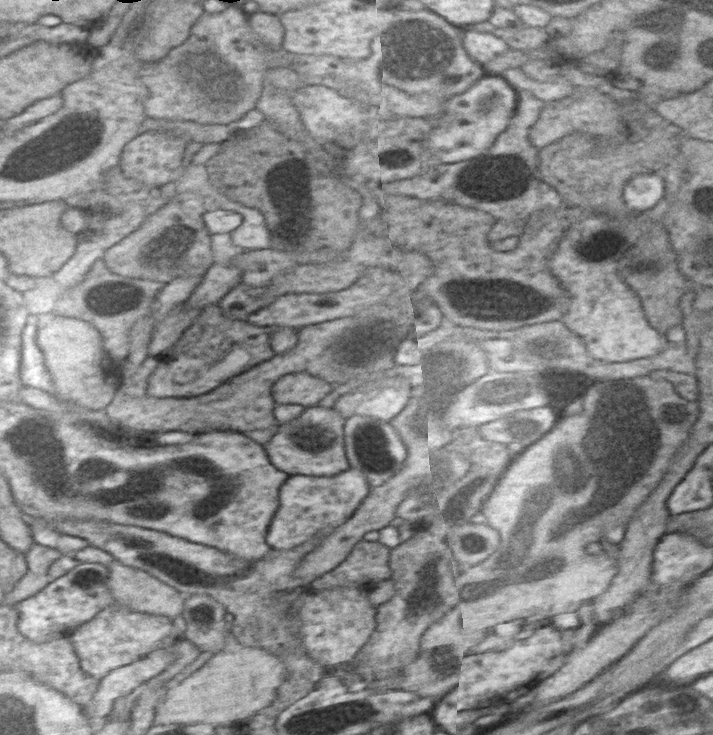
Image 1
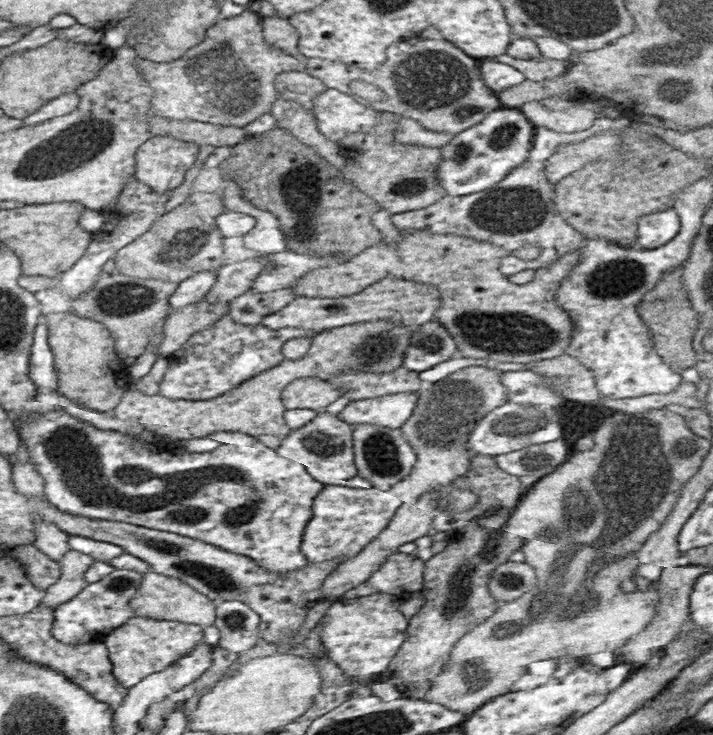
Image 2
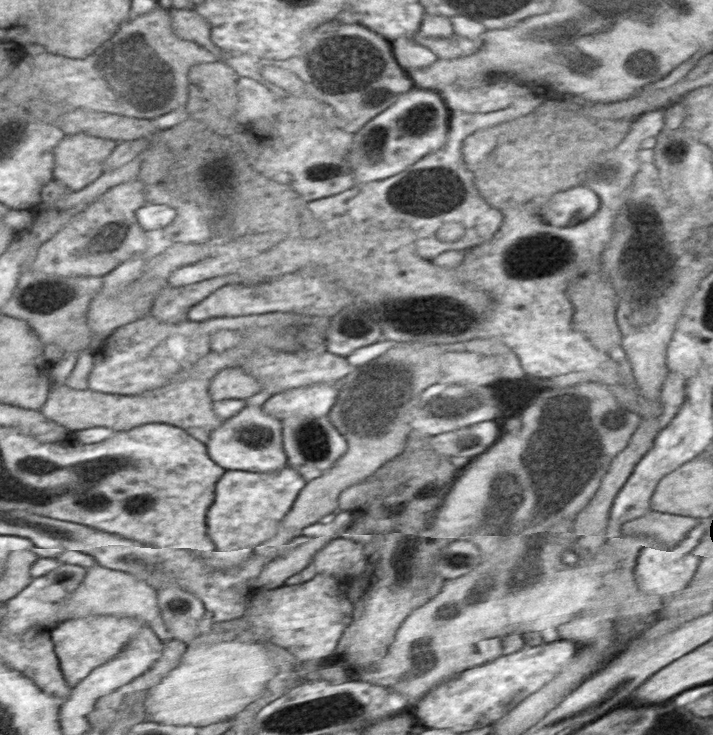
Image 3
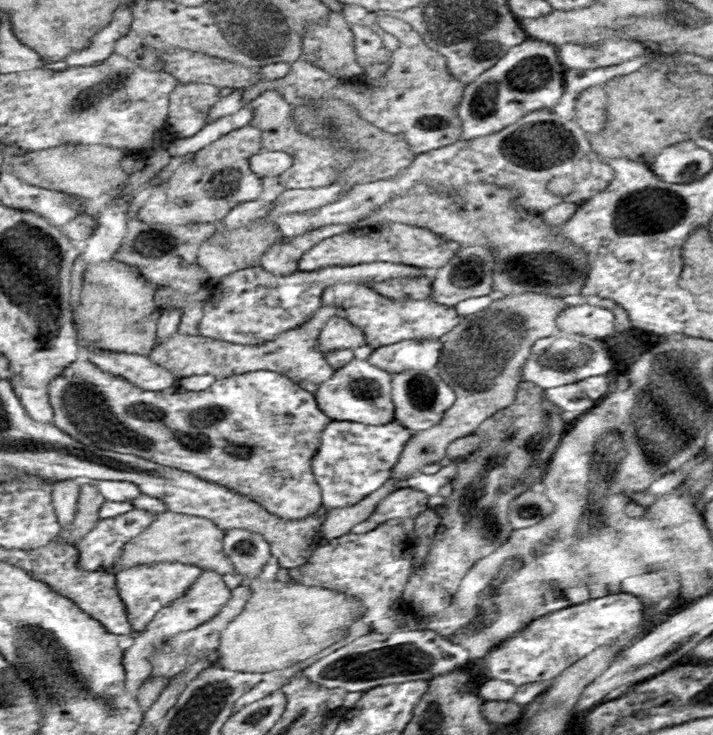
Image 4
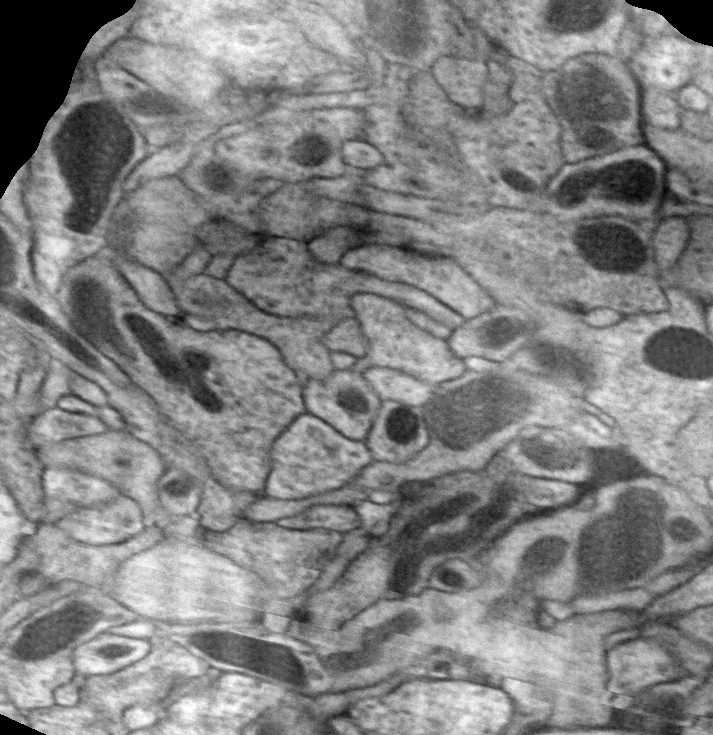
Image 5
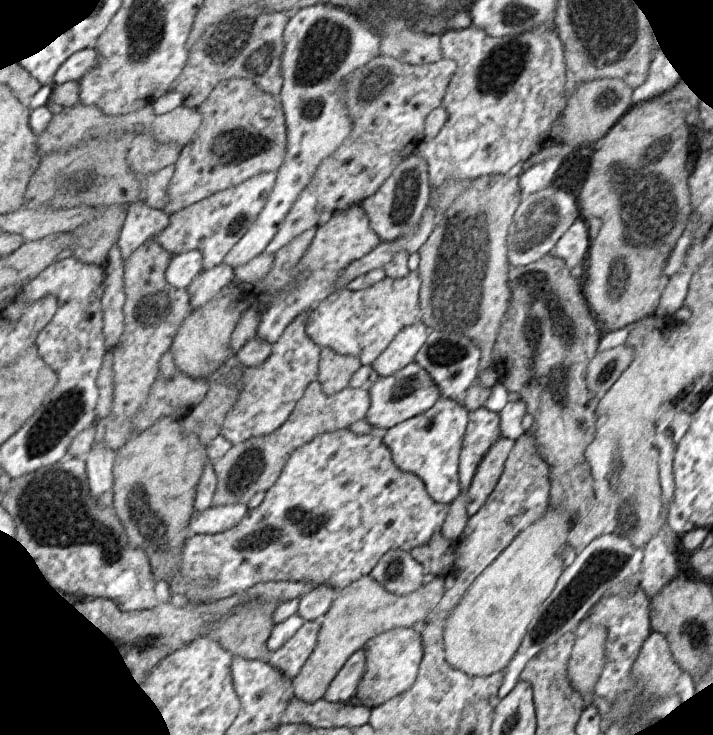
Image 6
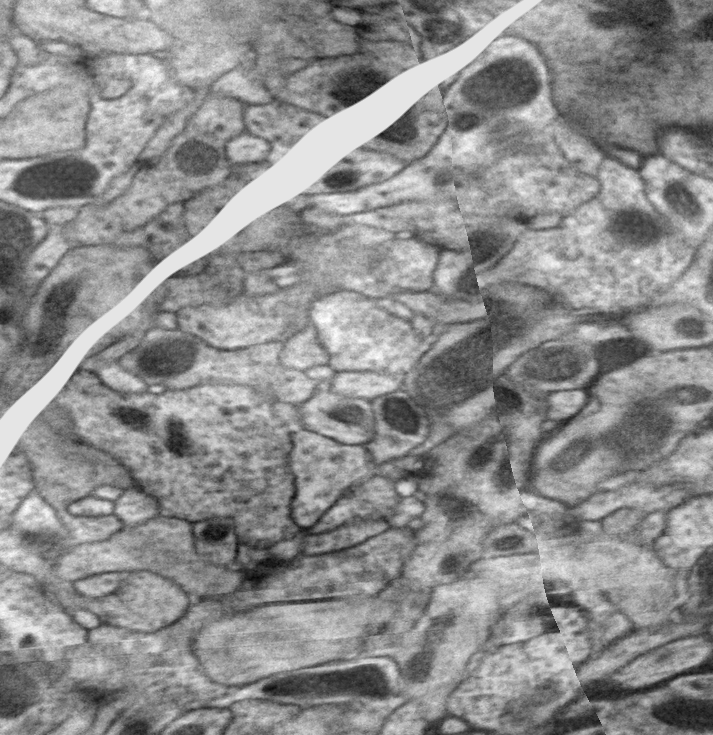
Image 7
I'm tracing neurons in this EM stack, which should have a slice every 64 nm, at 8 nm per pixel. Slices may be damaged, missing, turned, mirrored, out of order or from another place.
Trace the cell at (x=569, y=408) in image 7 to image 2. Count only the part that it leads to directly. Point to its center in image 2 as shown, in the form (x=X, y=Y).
(x=541, y=460)

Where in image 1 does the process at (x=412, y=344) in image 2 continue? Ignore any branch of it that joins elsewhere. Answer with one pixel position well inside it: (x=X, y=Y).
(x=422, y=317)

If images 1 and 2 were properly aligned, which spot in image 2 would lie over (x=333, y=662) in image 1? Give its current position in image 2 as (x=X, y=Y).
(x=365, y=672)

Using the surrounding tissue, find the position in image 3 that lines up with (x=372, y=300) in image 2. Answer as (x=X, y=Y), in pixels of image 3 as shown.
(x=294, y=287)

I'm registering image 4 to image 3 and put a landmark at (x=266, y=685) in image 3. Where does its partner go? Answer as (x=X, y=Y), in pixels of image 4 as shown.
(x=331, y=632)

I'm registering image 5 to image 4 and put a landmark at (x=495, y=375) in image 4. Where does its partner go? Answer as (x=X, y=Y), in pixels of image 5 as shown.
(x=474, y=439)

